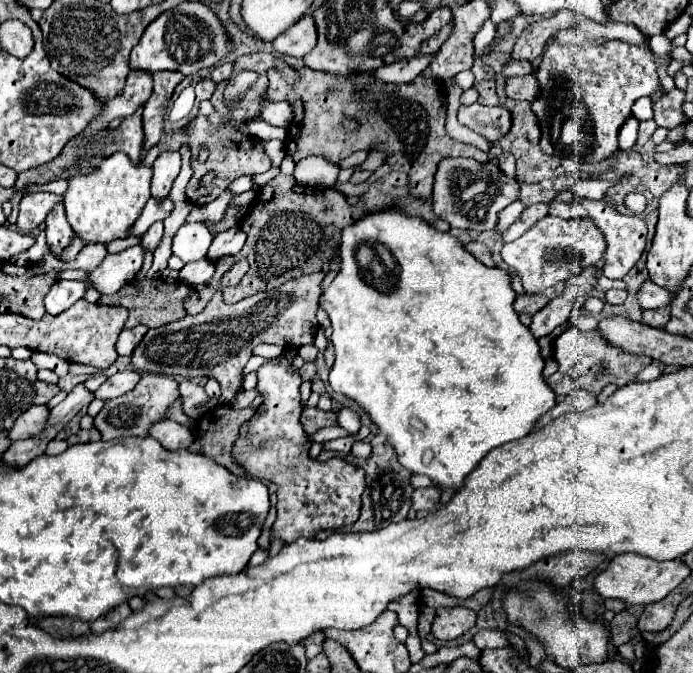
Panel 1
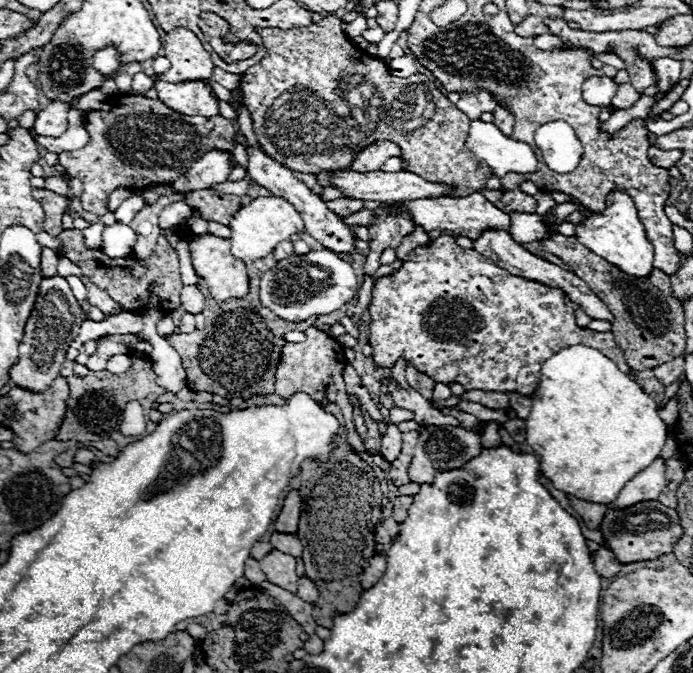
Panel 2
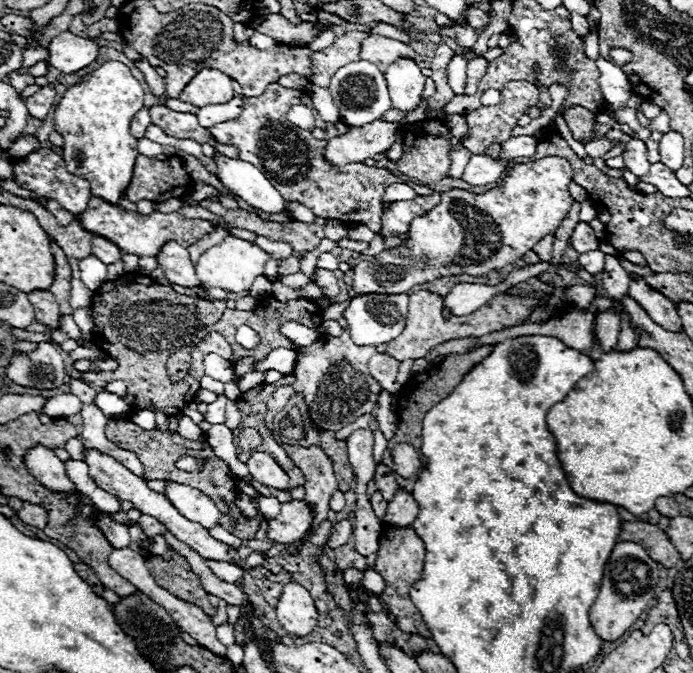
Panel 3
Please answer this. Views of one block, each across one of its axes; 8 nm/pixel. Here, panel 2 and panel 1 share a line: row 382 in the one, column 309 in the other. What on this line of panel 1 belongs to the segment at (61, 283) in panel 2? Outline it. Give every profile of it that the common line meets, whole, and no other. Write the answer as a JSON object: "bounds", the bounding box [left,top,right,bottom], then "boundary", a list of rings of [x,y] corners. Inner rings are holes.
{"bounds":[274,14,316,58],"boundary":[[[312,14],[302,16],[292,28],[288,28],[280,38],[274,38],[274,50],[286,56],[304,58],[312,46],[316,46],[316,26]]]}

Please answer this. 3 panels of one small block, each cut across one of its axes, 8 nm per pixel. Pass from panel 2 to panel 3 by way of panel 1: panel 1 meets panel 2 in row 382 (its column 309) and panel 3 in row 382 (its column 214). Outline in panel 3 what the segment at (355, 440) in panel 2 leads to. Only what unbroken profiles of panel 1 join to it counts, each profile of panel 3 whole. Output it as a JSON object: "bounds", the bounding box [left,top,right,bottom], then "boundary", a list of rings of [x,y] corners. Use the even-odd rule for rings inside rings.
{"bounds":[266,332,382,430],"boundary":[[[342,332],[342,336],[320,336],[314,344],[304,346],[298,350],[296,366],[292,376],[296,378],[294,388],[276,388],[272,396],[266,402],[266,426],[274,430],[272,416],[278,414],[284,408],[284,402],[288,402],[294,394],[302,394],[304,402],[308,406],[310,420],[320,430],[342,430],[346,424],[354,422],[362,414],[368,414],[376,406],[376,398],[382,390],[378,380],[374,380],[366,368],[370,356],[376,354],[374,346],[358,346],[350,340],[348,332]]]}

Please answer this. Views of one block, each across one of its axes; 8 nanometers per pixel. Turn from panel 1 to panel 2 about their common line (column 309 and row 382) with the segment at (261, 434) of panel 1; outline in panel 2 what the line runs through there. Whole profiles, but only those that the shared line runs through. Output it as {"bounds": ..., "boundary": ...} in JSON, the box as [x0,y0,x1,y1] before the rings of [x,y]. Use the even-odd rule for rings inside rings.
{"bounds":[370,236,630,396],"boundary":[[[440,236],[430,240],[426,246],[414,248],[404,260],[402,268],[390,276],[382,276],[372,290],[370,312],[370,346],[374,348],[374,364],[378,368],[394,368],[398,358],[404,358],[418,372],[426,374],[434,382],[456,382],[464,390],[484,392],[518,392],[532,396],[542,364],[568,346],[590,346],[598,348],[604,356],[614,360],[618,368],[630,374],[624,352],[616,346],[612,332],[594,332],[576,326],[574,310],[566,306],[566,294],[560,288],[524,280],[508,274],[496,266],[490,258],[456,244],[454,236]]]}

